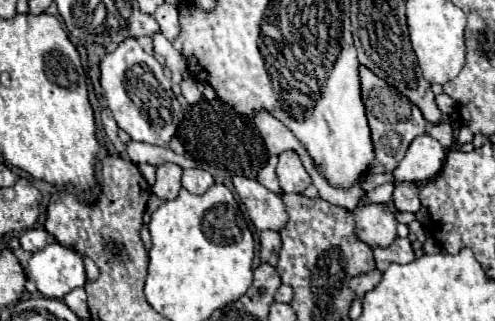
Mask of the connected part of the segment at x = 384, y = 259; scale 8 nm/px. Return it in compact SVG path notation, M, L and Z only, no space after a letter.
M410 232L406 239L396 239L392 245L388 245L386 249L374 249L374 259L376 259L376 269L378 271L386 271L390 263L410 263L414 261L414 249L412 249L412 241L416 241L416 235Z

